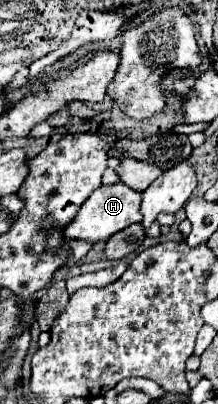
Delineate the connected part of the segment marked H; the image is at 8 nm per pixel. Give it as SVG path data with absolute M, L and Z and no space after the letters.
M118 182L112 186L100 186L98 190L94 190L88 200L80 206L80 210L76 212L76 216L64 226L62 236L66 242L72 240L84 240L90 244L96 244L100 240L108 240L112 234L128 228L134 222L142 220L142 212L140 212L140 202L142 202L142 194L128 188L126 184Z

